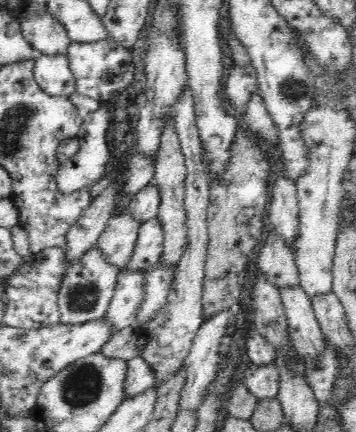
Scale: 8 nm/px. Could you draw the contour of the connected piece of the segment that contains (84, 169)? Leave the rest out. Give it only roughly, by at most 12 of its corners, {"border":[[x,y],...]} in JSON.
{"border":[[109,103],[83,118],[79,150],[57,171],[57,191],[90,189],[111,156]]}

